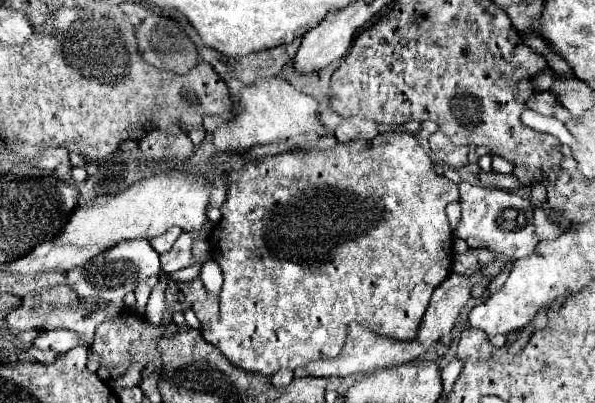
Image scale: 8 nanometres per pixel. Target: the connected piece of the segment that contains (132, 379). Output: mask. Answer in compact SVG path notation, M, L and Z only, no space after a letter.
M133 362L131 368L127 370L127 374L123 378L117 378L117 380L109 380L111 386L137 386L139 380L141 380L141 372L143 372L145 364L143 362Z

